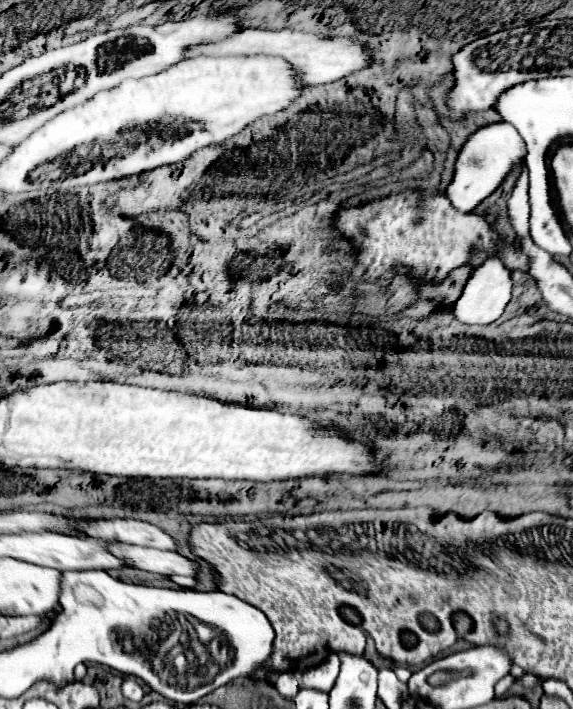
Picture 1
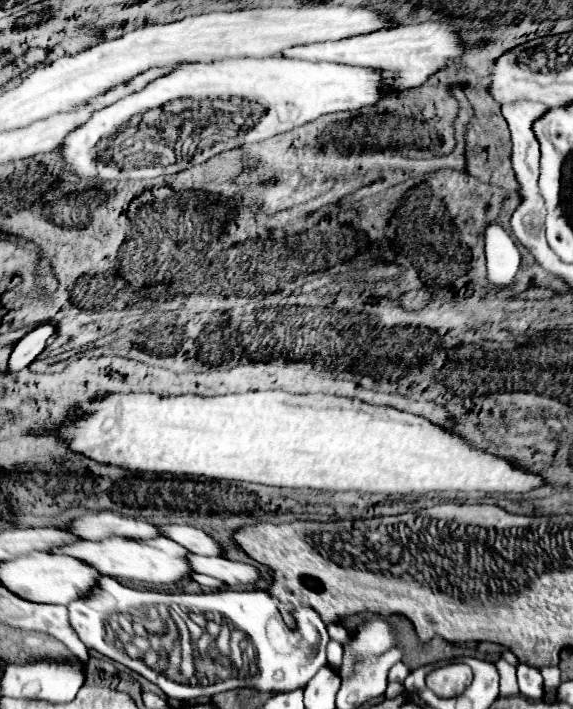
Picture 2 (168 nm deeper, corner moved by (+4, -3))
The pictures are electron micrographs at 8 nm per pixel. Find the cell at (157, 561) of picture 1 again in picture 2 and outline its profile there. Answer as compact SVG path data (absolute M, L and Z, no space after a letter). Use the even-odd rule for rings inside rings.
M192 555L190 561L192 561L194 571L218 577L226 581L226 585L230 587L256 583L260 579L260 569L250 563L238 563L224 557L202 557L202 555Z

